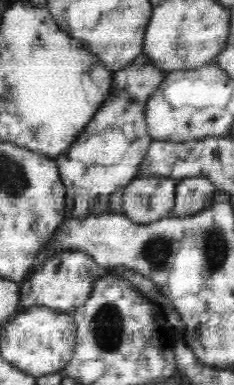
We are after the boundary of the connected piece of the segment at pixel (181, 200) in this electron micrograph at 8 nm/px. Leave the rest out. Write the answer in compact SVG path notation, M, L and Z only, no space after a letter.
M182 178L176 187L175 205L171 215L188 217L200 213L202 209L208 209L216 192L217 188L207 178Z

